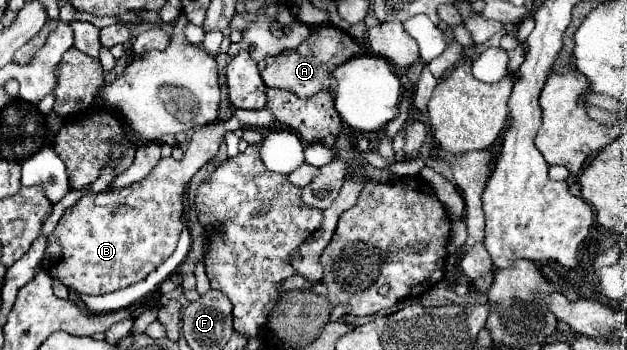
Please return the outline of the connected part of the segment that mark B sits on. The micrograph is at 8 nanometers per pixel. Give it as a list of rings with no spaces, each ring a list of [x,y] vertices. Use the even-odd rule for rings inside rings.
[[[267,108],[235,110],[225,124],[219,122],[197,128],[189,138],[183,160],[161,158],[147,178],[127,188],[113,188],[101,194],[83,190],[83,196],[67,208],[47,238],[47,242],[57,240],[61,244],[61,260],[49,268],[49,276],[79,294],[107,294],[147,278],[149,272],[175,252],[183,230],[185,188],[197,170],[217,156],[225,132],[235,132],[245,126],[269,128],[271,122],[275,120]]]

